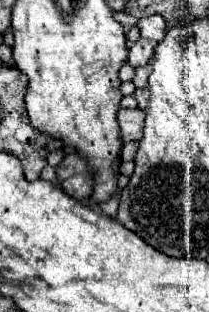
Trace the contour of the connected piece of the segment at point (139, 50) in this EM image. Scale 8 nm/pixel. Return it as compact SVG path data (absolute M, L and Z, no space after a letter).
M138 39L132 47L130 47L130 53L128 53L128 63L132 63L134 67L140 67L144 63L148 63L152 59L152 51L158 43L156 41L150 41L150 39Z

